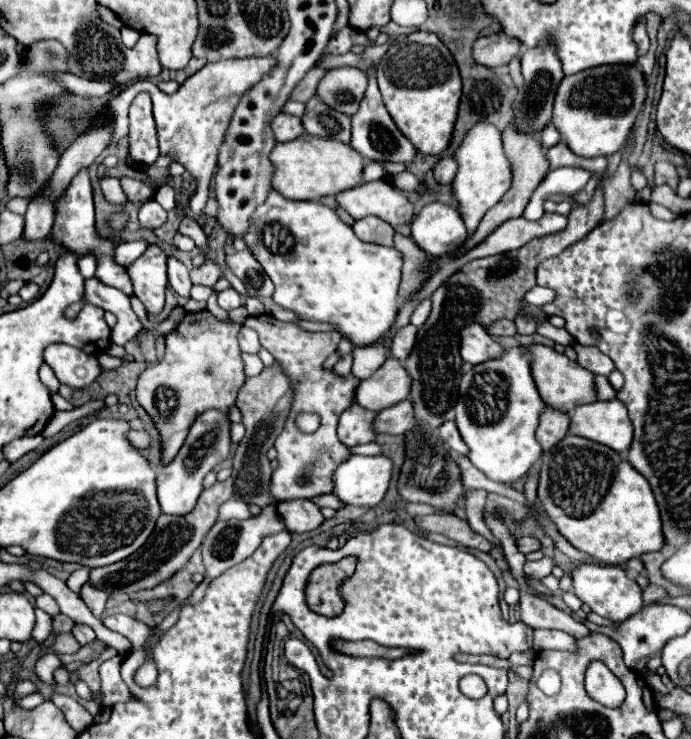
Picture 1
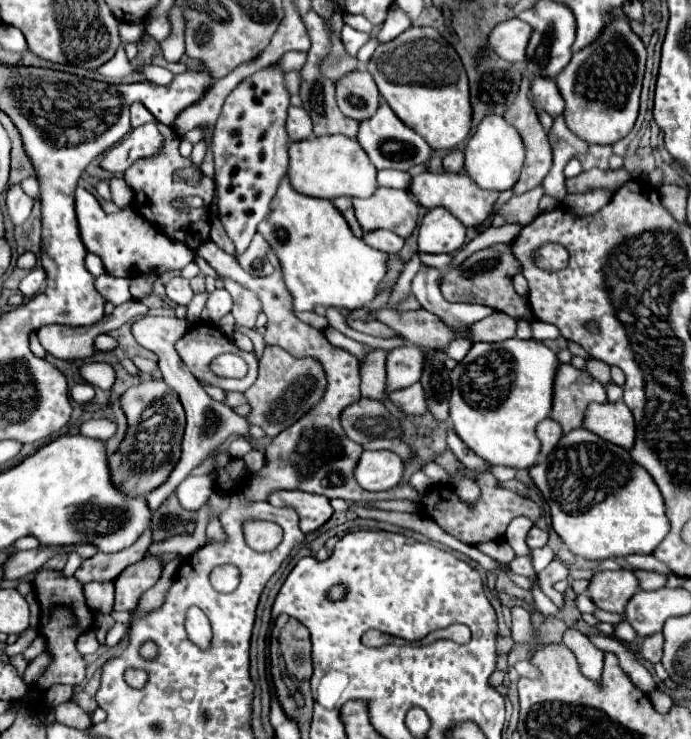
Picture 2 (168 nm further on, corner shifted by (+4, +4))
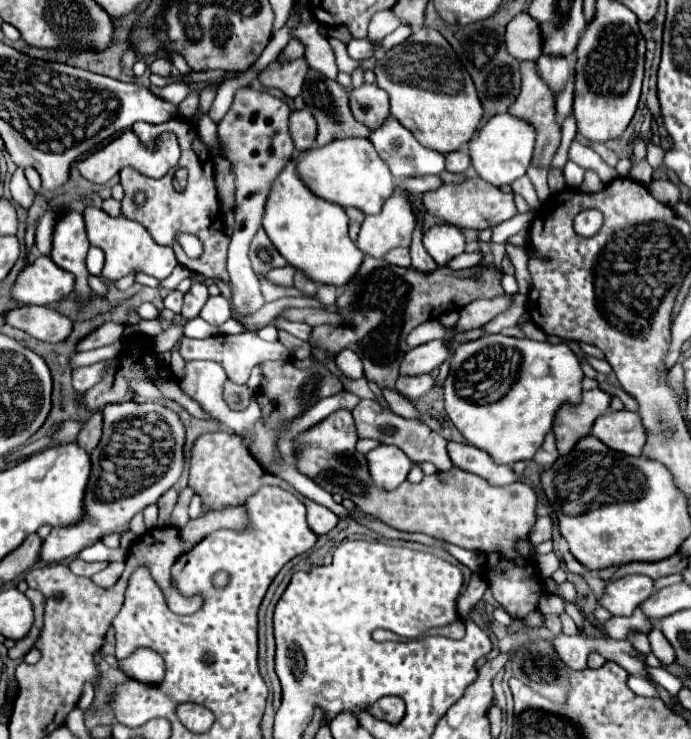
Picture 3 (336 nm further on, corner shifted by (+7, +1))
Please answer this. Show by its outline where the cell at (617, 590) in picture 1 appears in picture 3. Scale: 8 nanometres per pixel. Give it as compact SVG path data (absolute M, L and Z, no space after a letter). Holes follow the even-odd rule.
M631 574L609 582L599 600L599 606L609 610L613 616L629 616L651 594L653 580L641 574Z

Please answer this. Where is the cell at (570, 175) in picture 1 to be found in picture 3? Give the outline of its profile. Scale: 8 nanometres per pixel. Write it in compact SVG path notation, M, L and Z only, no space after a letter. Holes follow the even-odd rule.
M569 160L569 162L565 164L563 172L565 172L565 182L567 182L569 186L577 188L577 186L583 182L583 174L585 174L585 170L581 170L575 162L571 162L571 160Z

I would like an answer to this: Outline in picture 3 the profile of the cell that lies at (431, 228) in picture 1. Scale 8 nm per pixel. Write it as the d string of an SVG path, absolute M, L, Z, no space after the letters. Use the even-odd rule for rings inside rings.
M435 224L423 234L425 250L435 258L439 266L465 250L465 236L451 224Z

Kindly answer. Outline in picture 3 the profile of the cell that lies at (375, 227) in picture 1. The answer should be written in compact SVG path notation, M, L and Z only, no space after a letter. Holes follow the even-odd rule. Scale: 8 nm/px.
M393 248L383 258L389 264L395 264L395 266L411 266L411 258L409 258L409 250L407 248Z

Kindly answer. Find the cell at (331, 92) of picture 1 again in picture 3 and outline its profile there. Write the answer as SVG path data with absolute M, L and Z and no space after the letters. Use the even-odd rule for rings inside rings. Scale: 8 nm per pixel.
M363 84L349 92L349 106L357 122L367 128L379 126L389 116L389 98L375 84Z

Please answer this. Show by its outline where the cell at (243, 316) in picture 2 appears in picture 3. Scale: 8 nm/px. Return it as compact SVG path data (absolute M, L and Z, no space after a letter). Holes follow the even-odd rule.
M243 86L235 92L229 112L217 124L225 160L231 162L231 172L235 176L235 226L229 242L227 272L231 280L231 302L235 306L235 312L241 316L249 316L265 304L259 280L251 270L247 250L253 236L261 228L271 186L295 152L293 140L289 136L289 114L291 106L283 100L267 94L265 90Z

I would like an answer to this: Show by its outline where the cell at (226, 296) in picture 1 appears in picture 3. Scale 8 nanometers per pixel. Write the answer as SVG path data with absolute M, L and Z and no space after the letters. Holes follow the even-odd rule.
M209 296L209 300L205 302L201 314L199 314L205 322L213 324L213 326L221 326L229 316L231 316L231 306L229 300L225 296Z

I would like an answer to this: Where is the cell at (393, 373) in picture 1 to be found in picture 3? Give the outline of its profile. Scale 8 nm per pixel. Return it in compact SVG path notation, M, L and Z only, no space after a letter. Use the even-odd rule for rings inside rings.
M431 340L427 344L421 344L417 348L411 348L401 364L399 364L399 374L401 376L421 376L421 374L431 374L433 368L441 366L443 360L447 360L449 350L441 340Z

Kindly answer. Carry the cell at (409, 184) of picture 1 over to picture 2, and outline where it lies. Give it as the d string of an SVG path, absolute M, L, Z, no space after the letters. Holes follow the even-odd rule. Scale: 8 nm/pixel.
M446 171L444 173L422 173L414 177L412 193L418 199L418 203L426 207L428 211L436 207L444 207L456 219L460 219L466 227L476 227L484 223L492 215L492 207L500 195L500 191L484 191L476 187L476 183L472 183L472 179L468 179L466 173L446 173Z

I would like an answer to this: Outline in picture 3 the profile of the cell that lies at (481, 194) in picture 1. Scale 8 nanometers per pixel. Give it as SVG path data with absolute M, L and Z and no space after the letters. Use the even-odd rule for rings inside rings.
M497 114L489 118L487 124L479 128L473 140L469 142L471 166L481 178L485 178L485 182L497 188L505 184L513 184L517 178L521 178L527 172L531 164L533 144L535 144L535 130L527 122L513 118L511 114Z

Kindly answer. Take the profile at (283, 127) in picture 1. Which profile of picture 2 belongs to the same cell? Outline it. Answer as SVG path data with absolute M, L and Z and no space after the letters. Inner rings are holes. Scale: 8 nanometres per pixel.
M290 107L288 109L288 121L286 129L290 135L290 141L304 141L312 137L312 119L304 107Z

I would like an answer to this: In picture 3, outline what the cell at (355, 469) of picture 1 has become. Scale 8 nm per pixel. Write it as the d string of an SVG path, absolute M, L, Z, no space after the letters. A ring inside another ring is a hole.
M377 446L367 454L369 474L375 486L395 490L411 470L411 460L397 446Z

